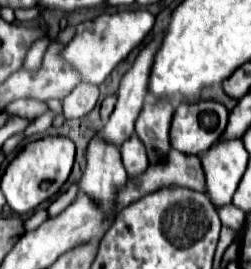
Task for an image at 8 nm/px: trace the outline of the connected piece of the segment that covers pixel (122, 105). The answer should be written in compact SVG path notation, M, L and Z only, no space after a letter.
M152 40L138 54L134 66L122 78L116 108L110 120L106 122L106 126L100 130L98 134L100 140L120 148L130 136L134 136L134 122L140 116L144 102L146 102L146 76L150 72L150 60L154 58L158 44L160 40Z

